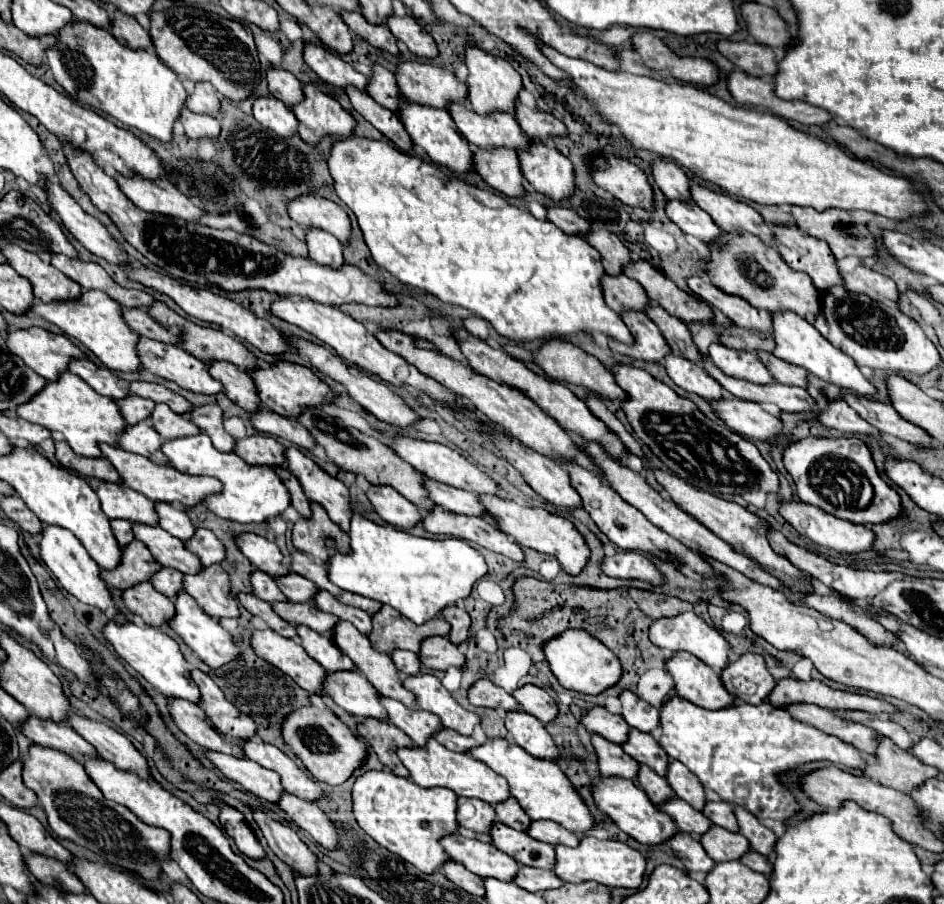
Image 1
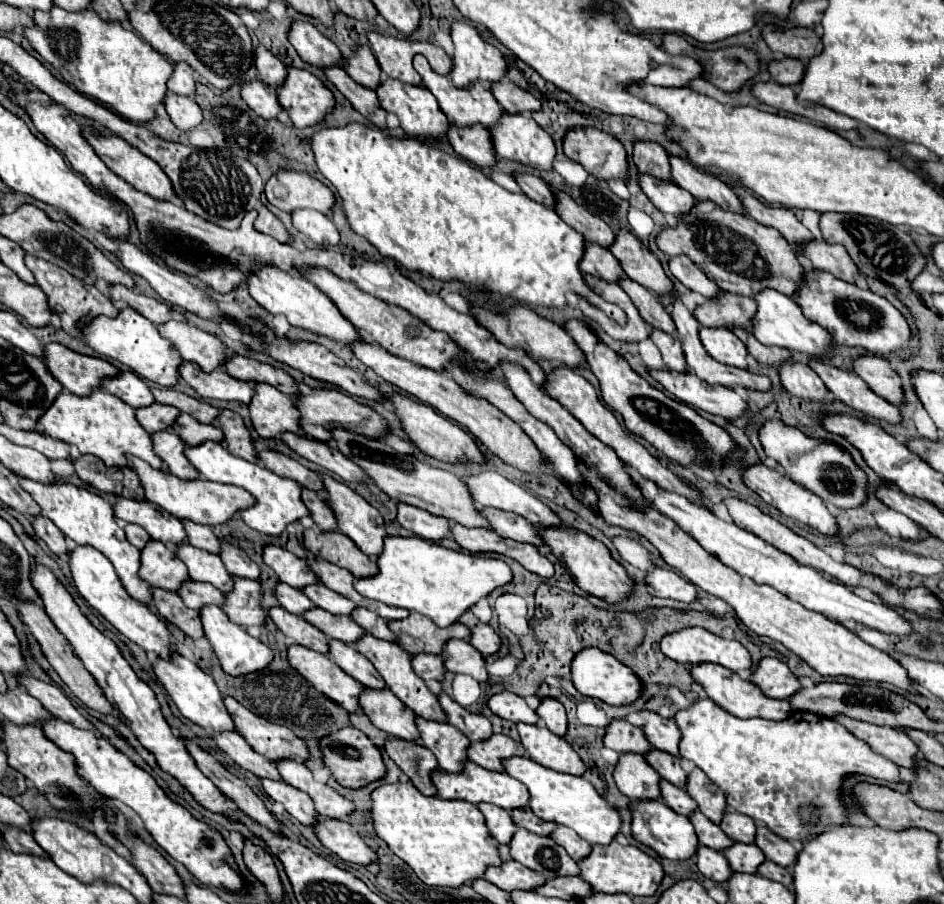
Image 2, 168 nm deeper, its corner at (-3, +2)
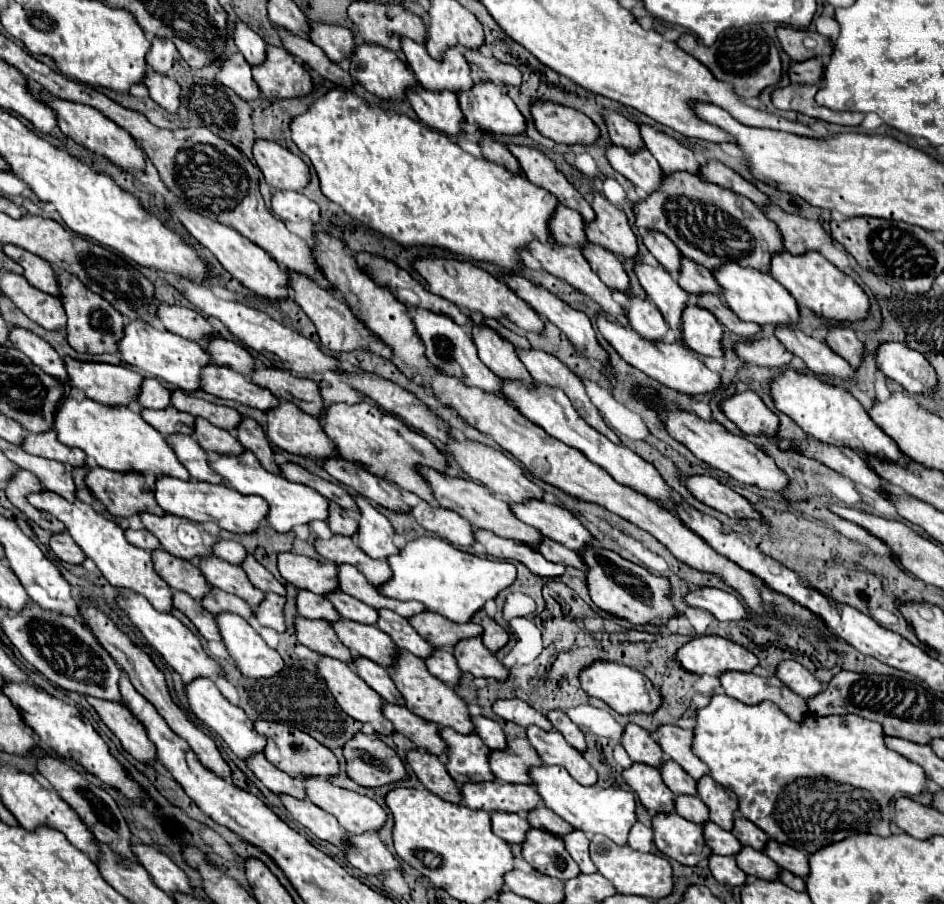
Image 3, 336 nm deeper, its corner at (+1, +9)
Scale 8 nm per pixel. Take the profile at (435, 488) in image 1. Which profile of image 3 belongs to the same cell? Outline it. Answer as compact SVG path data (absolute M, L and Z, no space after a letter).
M542 537L540 543L534 543L532 547L538 549L538 553L542 553L548 561L562 563L562 565L572 565L576 569L586 571L586 565L582 563L582 559L580 559L578 553L566 549L564 545L558 545L558 541L550 541L550 537Z

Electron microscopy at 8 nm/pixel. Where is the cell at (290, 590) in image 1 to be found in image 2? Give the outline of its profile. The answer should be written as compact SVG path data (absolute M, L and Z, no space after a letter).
M314 584L310 588L304 588L302 590L310 600L314 600L316 606L320 606L322 610L328 610L332 614L344 614L344 616L350 616L352 610L356 608L356 604L336 592L332 592L330 588L326 588L324 584Z

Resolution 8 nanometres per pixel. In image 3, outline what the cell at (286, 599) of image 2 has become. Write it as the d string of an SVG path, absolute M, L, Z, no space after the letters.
M298 589L296 593L296 609L298 609L298 615L308 619L324 619L324 621L340 619L340 615L332 607L332 603L326 601L326 597L304 589Z

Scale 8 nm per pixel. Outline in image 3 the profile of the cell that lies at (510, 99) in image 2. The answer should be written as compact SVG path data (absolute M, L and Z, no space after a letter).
M464 51L464 57L472 73L476 73L480 81L492 81L498 85L512 85L512 87L520 87L522 83L522 73L516 67L500 63L492 55L486 55L482 51Z

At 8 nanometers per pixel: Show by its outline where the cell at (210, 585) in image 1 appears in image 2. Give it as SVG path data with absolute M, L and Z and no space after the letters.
M234 578L234 590L226 594L222 610L240 626L264 626L266 610L262 608L262 586L254 580Z

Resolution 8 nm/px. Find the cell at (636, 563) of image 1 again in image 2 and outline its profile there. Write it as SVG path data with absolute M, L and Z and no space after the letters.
M654 568L652 572L648 572L646 588L650 594L658 598L672 598L686 604L692 604L698 598L698 590L692 582L680 578L672 570L662 570L662 568Z

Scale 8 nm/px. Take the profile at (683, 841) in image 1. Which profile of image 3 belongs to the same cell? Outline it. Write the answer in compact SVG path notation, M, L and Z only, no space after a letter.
M710 855L708 859L710 871L718 883L730 885L730 887L740 887L746 883L746 873L738 869L734 857L722 857L722 855Z

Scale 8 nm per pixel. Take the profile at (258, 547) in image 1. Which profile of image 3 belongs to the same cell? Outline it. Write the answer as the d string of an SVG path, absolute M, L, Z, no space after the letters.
M280 553L278 571L288 583L298 589L308 589L318 595L326 595L338 589L334 563L320 563L312 557L296 553Z

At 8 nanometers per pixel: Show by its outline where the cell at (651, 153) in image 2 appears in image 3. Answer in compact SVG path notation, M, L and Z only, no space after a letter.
M606 111L604 117L606 117L606 125L608 125L614 145L622 145L624 149L628 149L628 153L636 153L638 149L644 149L638 125L634 121L614 111Z

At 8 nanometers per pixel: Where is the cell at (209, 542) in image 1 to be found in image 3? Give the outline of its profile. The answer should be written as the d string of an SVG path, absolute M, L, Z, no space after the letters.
M250 553L244 557L244 561L240 563L240 567L244 569L244 573L248 575L250 583L262 591L272 591L278 595L284 595L284 587L272 577L270 571L266 571L254 557L250 557Z

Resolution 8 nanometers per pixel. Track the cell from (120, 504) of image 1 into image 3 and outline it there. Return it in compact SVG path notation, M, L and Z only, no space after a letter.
M138 513L138 517L142 519L144 527L158 537L162 549L166 549L168 553L180 557L180 559L198 559L198 557L206 557L212 555L212 545L218 541L218 537L212 537L210 533L204 533L204 541L198 547L184 547L178 539L176 539L176 527L178 523L182 523L182 517L176 515L150 515L150 513Z

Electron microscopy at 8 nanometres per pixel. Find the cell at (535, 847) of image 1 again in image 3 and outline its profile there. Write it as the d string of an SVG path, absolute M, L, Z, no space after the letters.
M530 829L522 843L522 857L540 873L556 879L572 879L580 873L576 861L564 849L564 841L544 829Z

